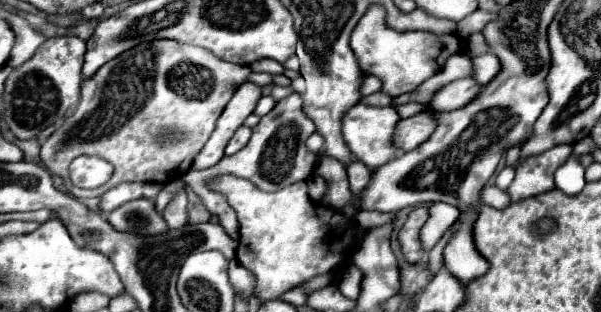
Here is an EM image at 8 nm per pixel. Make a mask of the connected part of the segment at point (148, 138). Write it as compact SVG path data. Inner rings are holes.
M151 40L151 42L141 42L129 50L125 50L121 56L113 58L111 62L103 64L97 74L89 80L83 82L81 88L81 104L75 110L73 116L65 120L65 124L55 130L45 144L41 146L41 162L51 174L57 174L63 178L63 184L67 192L75 198L91 198L91 196L101 196L101 192L107 192L109 188L117 186L119 182L159 182L165 184L169 180L181 178L193 164L193 158L197 152L205 146L209 140L217 118L225 110L227 102L233 98L235 90L249 78L251 68L225 62L217 56L213 56L205 48L181 44L177 40ZM163 126L175 126L183 130L193 144L177 144L177 146L161 146L159 136ZM81 154L93 154L101 156L107 162L115 166L115 172L111 180L99 188L93 190L79 190L69 182L67 168L73 158Z

